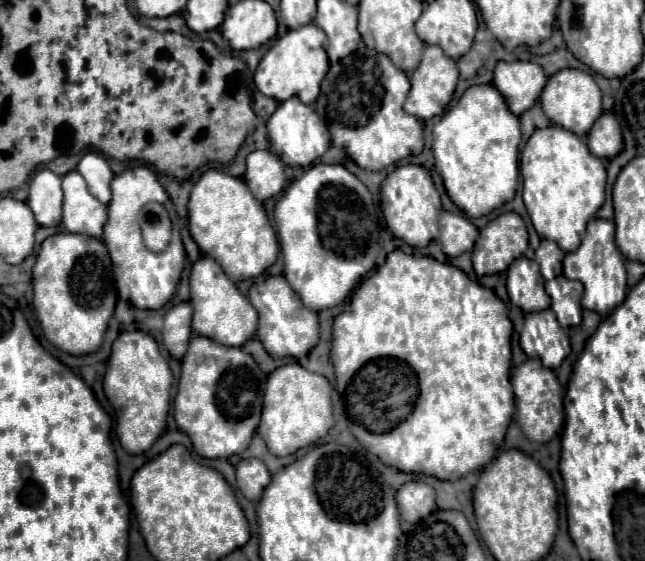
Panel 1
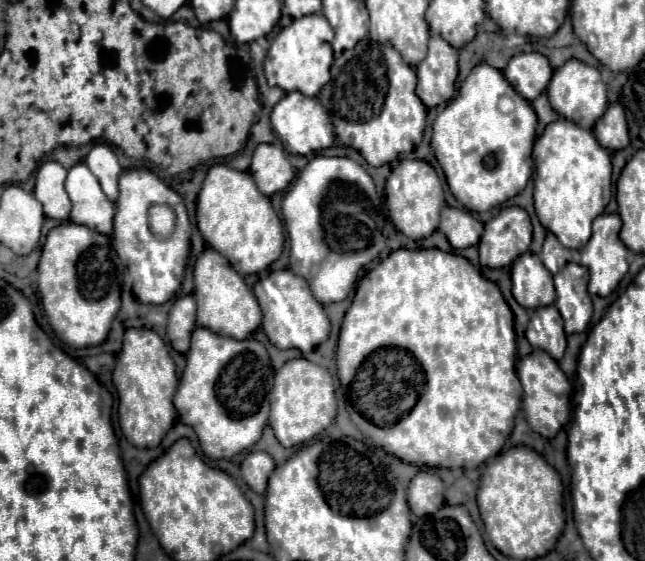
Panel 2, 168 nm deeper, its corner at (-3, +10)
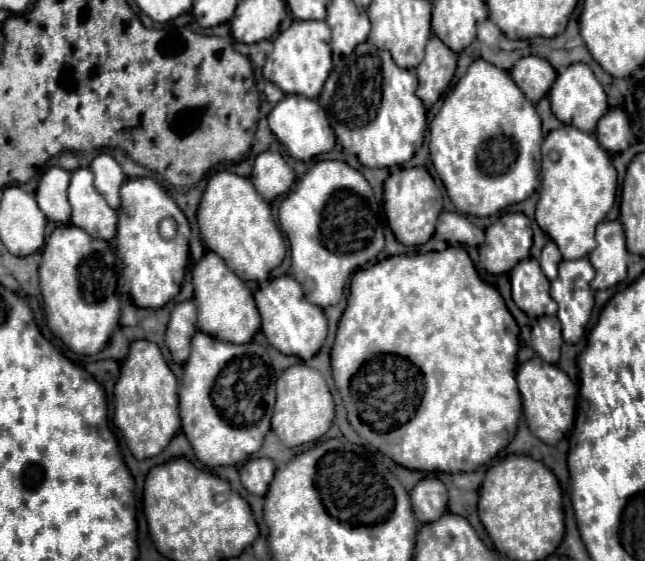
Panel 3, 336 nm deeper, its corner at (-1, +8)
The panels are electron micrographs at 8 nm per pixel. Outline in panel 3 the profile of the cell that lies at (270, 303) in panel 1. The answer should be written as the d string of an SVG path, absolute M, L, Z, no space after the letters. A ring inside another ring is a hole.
M280 276L270 280L254 294L254 298L262 316L262 332L276 350L282 350L282 354L288 356L310 360L322 348L328 332L326 316L320 306L314 306L304 298L300 284L292 276Z

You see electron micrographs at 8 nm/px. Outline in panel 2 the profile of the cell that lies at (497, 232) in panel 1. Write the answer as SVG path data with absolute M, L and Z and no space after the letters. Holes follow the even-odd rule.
M520 206L502 208L496 218L486 222L480 238L480 266L506 268L516 256L528 250L532 242L532 224L528 212Z

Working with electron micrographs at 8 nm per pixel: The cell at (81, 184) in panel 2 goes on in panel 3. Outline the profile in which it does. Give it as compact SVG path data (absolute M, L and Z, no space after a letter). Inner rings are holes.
M78 168L72 172L68 198L72 204L74 226L86 230L92 238L114 238L118 216L94 188L94 174L90 168Z

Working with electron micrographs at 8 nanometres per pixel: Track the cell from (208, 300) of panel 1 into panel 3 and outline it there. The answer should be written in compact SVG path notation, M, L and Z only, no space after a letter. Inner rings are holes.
M206 252L200 262L196 262L192 270L194 284L194 304L198 308L198 330L210 334L222 342L250 342L252 336L260 328L258 308L252 292L246 284L222 262L222 258L214 252Z

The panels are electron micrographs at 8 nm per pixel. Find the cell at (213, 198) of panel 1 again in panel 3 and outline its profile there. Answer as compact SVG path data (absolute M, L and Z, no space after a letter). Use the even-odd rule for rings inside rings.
M232 172L214 174L198 208L198 226L208 250L222 256L226 266L242 280L264 280L286 256L286 244L272 218L270 204L254 190L250 178Z

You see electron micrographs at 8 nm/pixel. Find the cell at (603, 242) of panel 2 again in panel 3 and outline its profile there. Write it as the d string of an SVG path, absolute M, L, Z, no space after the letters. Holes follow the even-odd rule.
M602 222L596 228L596 248L590 252L590 262L596 270L590 282L592 290L606 290L626 278L628 250L624 228L620 222Z

